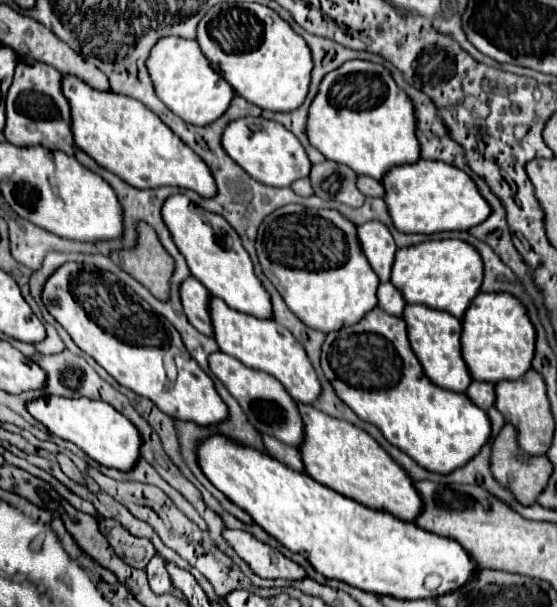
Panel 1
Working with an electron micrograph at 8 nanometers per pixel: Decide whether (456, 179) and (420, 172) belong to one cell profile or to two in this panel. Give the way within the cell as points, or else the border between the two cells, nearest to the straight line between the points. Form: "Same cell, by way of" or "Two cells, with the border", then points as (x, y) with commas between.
Same cell, by way of (457, 183), (440, 179)

